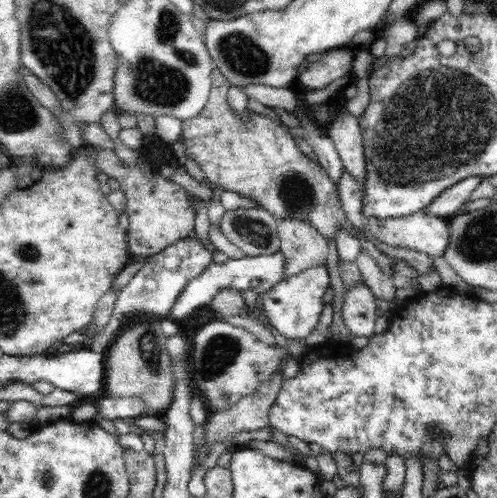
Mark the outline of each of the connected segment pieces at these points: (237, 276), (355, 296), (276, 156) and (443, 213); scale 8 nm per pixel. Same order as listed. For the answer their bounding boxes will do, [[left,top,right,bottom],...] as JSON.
[[168,250,285,323],[342,283,376,338],[181,66,433,273],[422,176,481,219]]

